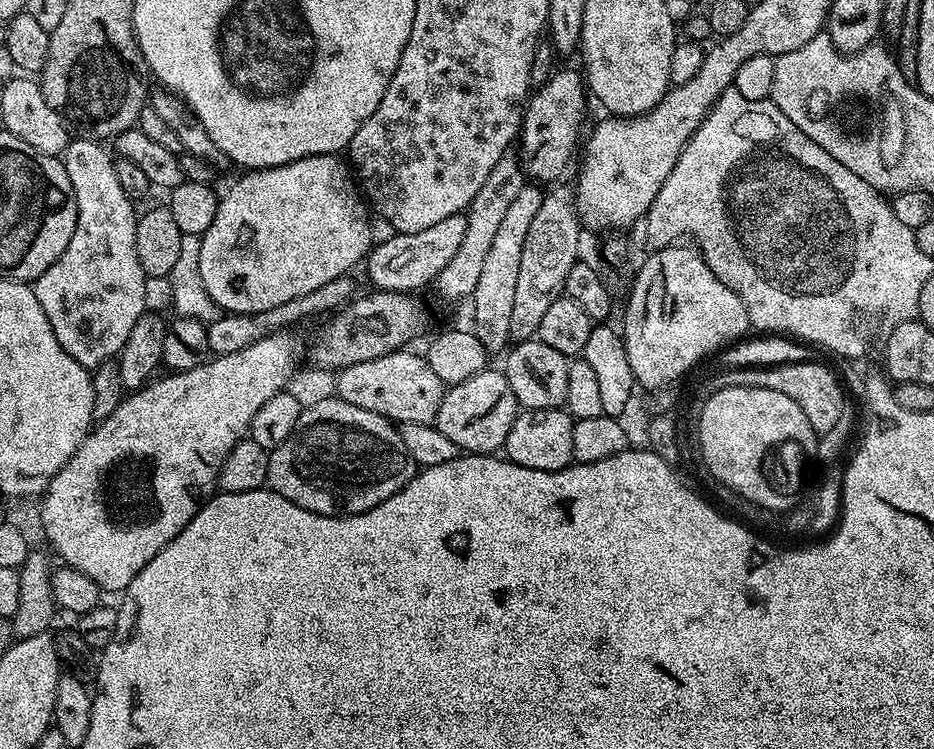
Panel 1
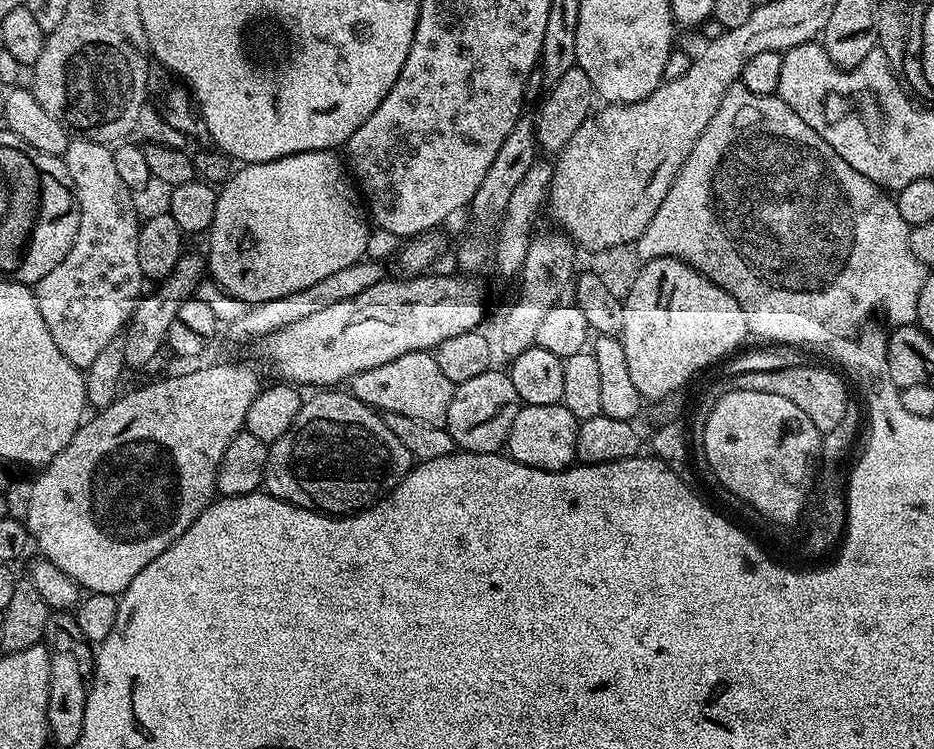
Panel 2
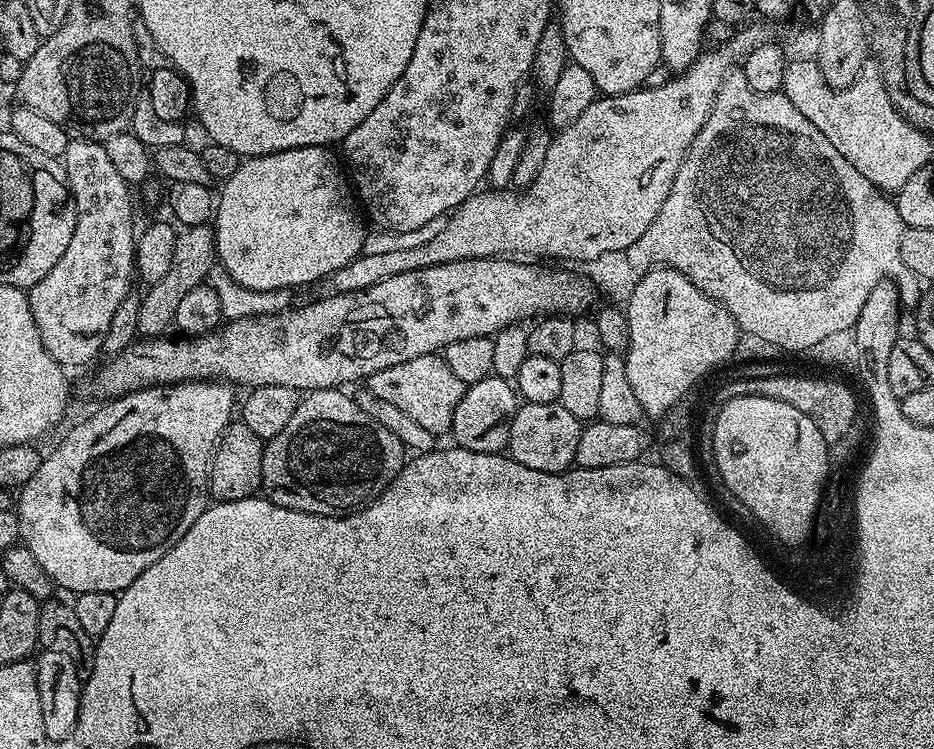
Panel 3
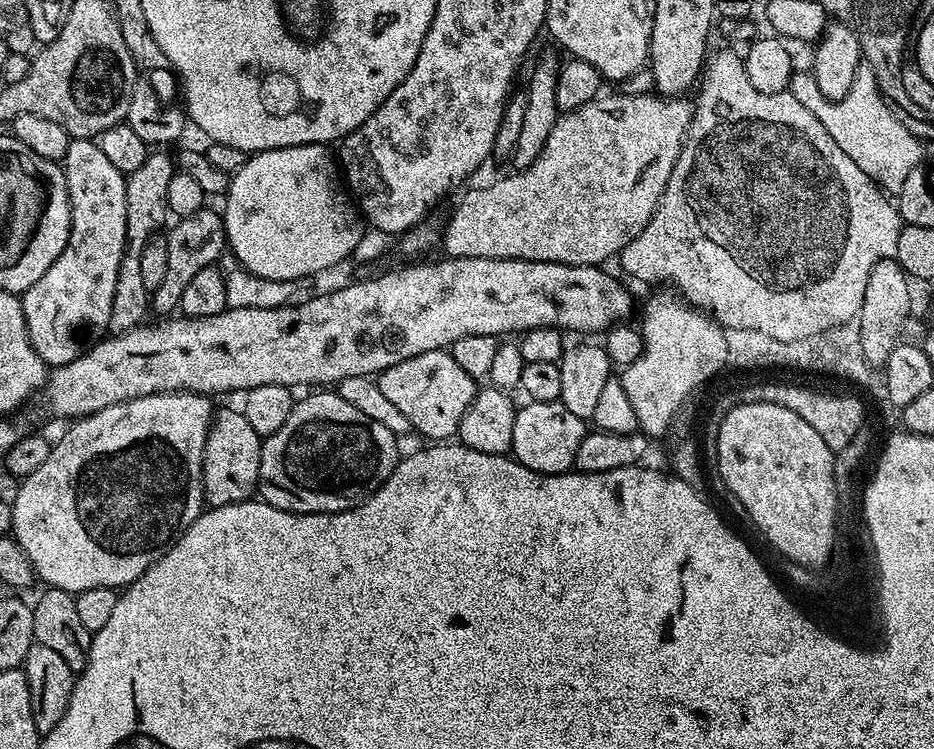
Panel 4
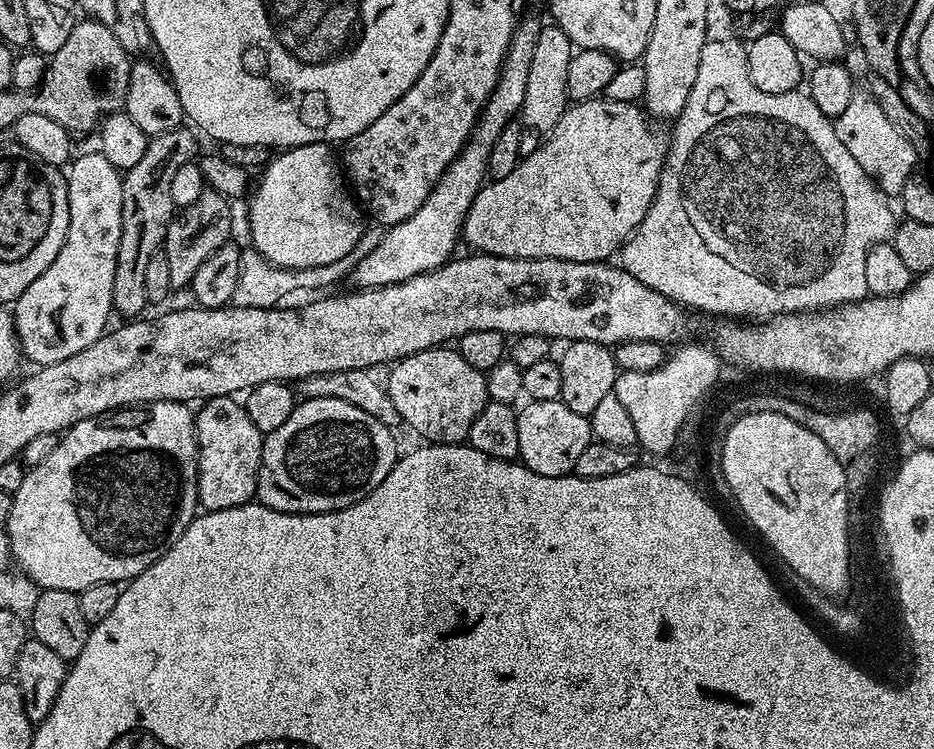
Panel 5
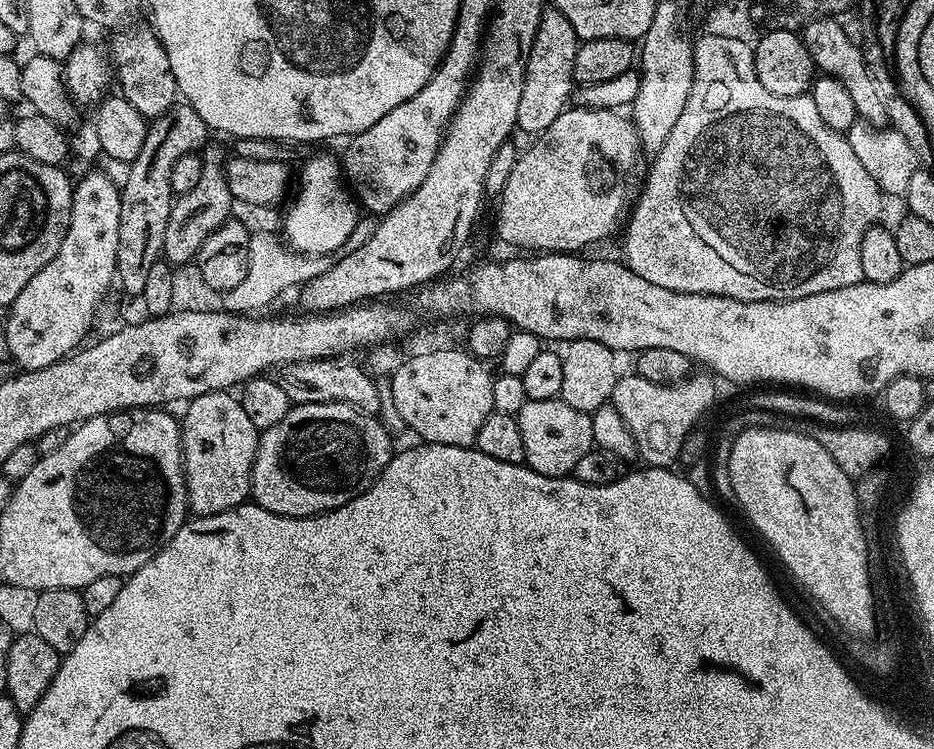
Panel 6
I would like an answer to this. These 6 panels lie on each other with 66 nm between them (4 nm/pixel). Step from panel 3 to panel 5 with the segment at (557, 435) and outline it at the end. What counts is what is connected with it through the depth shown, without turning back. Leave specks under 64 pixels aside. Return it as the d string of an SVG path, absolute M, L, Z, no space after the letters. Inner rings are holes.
M528 400L525 403L525 408L522 407L516 413L516 421L518 422L518 450L520 455L518 457L519 463L526 465L530 470L534 470L534 474L542 474L546 478L558 478L559 476L567 476L569 474L575 473L576 463L578 462L578 457L582 455L582 450L586 450L586 446L590 446L594 443L594 437L592 434L592 427L588 421L587 416L582 414L574 414L574 410L570 410L570 406L566 406L561 402L561 400Z

